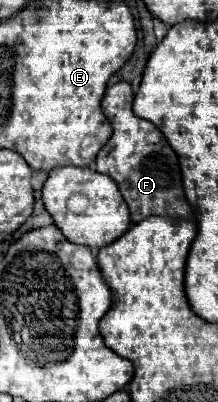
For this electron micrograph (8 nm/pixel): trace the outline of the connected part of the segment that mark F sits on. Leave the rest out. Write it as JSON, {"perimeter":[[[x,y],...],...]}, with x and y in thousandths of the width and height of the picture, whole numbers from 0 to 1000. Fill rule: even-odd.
{"perimeter":[[[537,204],[491,219],[463,269],[518,313],[518,338],[482,358],[482,368],[463,368],[436,398],[436,423],[509,438],[537,453],[601,522],[610,557],[683,537],[885,547],[894,537],[839,483],[830,423],[794,368],[757,358],[748,333],[693,303],[628,294],[610,284],[601,259],[610,259],[610,219],[583,204]]]}

